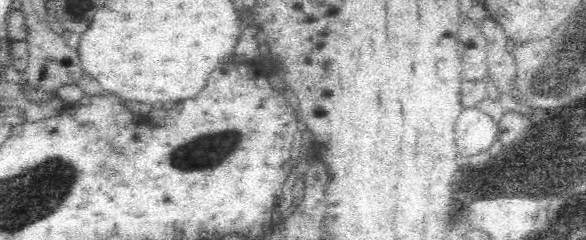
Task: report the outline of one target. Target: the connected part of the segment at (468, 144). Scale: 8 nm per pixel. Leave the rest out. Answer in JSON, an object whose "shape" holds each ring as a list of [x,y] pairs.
{"shape":[[[464,108],[457,117],[454,127],[455,145],[458,154],[476,156],[492,146],[492,140],[497,138],[496,122],[480,112],[478,108]]]}

